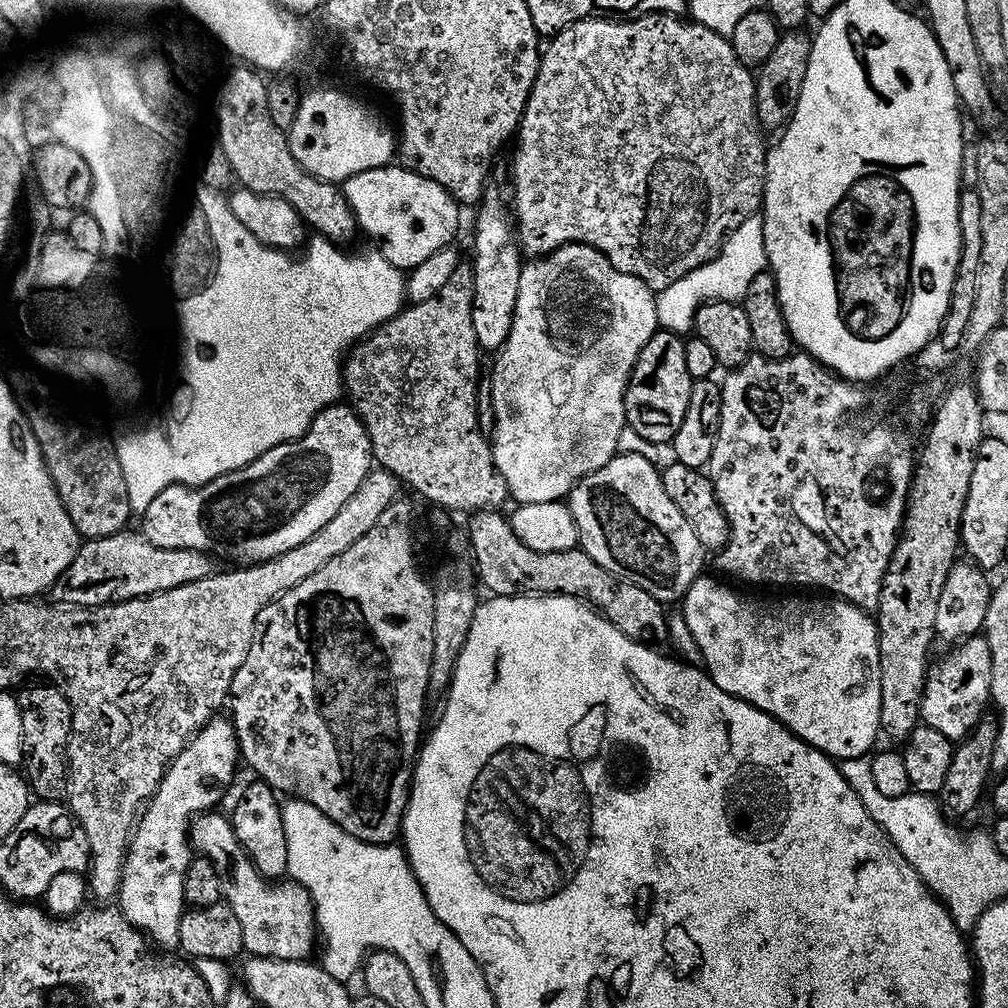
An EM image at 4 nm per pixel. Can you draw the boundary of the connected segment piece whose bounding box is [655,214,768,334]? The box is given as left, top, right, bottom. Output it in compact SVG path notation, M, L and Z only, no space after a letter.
M753 214L732 232L728 233L720 251L704 264L690 270L678 282L659 289L656 297L656 322L661 329L677 334L693 331L697 310L712 300L743 301L746 286L754 279L754 274L765 271L768 255L764 249L764 217Z

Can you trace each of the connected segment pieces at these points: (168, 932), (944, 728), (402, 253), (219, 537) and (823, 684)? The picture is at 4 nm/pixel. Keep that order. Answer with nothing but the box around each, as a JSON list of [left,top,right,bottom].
[[118,714,236,949],[920,634,992,742],[342,162,462,270],[142,402,373,566],[682,574,882,762]]

